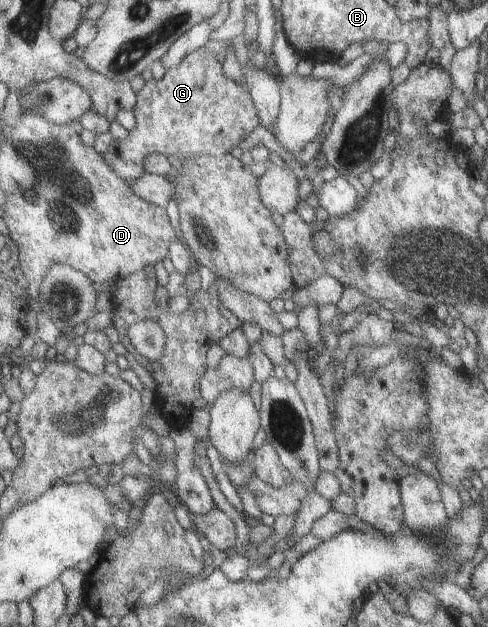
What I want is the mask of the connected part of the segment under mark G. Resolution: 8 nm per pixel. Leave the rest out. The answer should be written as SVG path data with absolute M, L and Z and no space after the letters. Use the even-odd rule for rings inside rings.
M205 47L188 54L177 67L166 69L161 80L151 78L145 82L137 94L138 103L133 110L137 126L125 138L113 140L103 154L117 176L128 183L140 179L146 173L144 162L149 153L163 153L176 161L197 155L223 156L233 146L238 146L245 138L249 138L249 134L261 125L260 113L250 92L245 92L243 86L227 78L221 58Z

